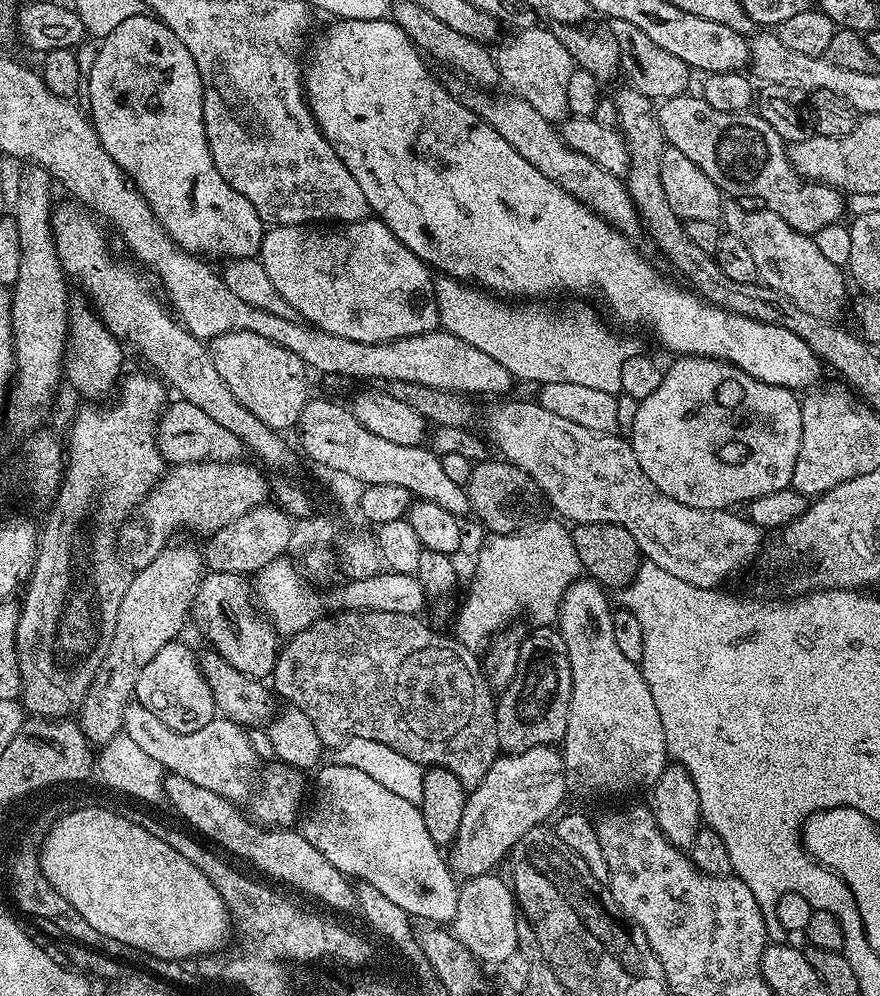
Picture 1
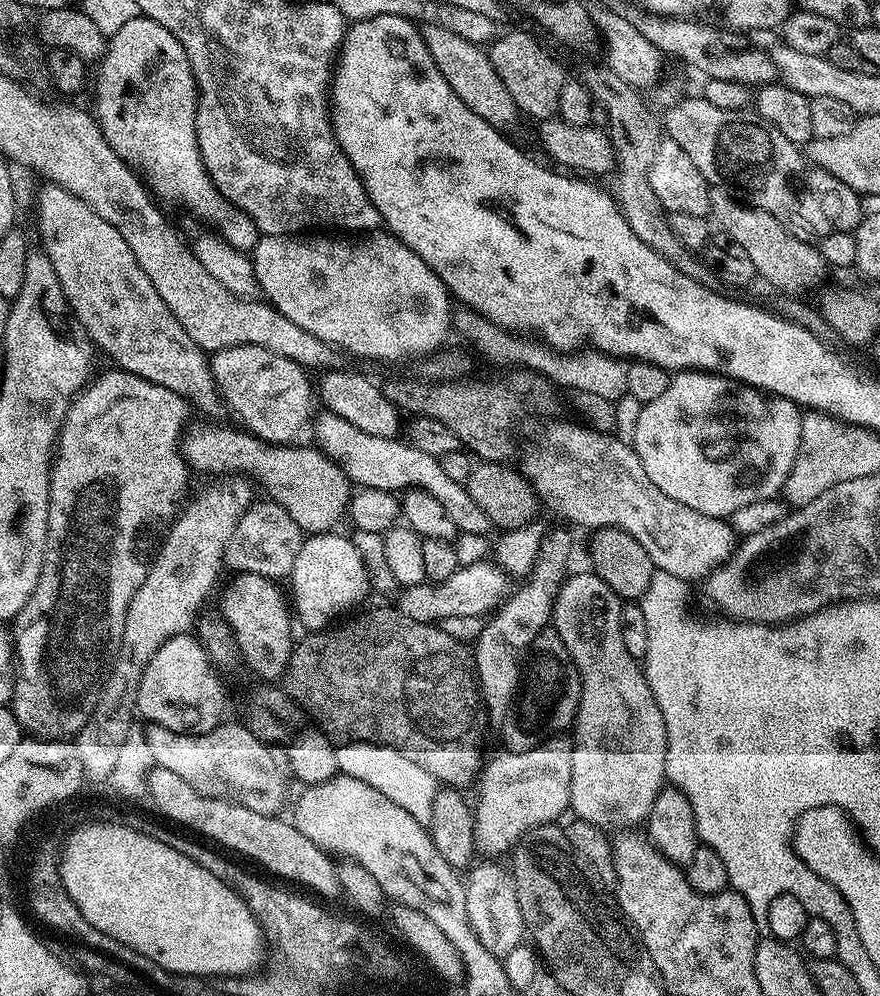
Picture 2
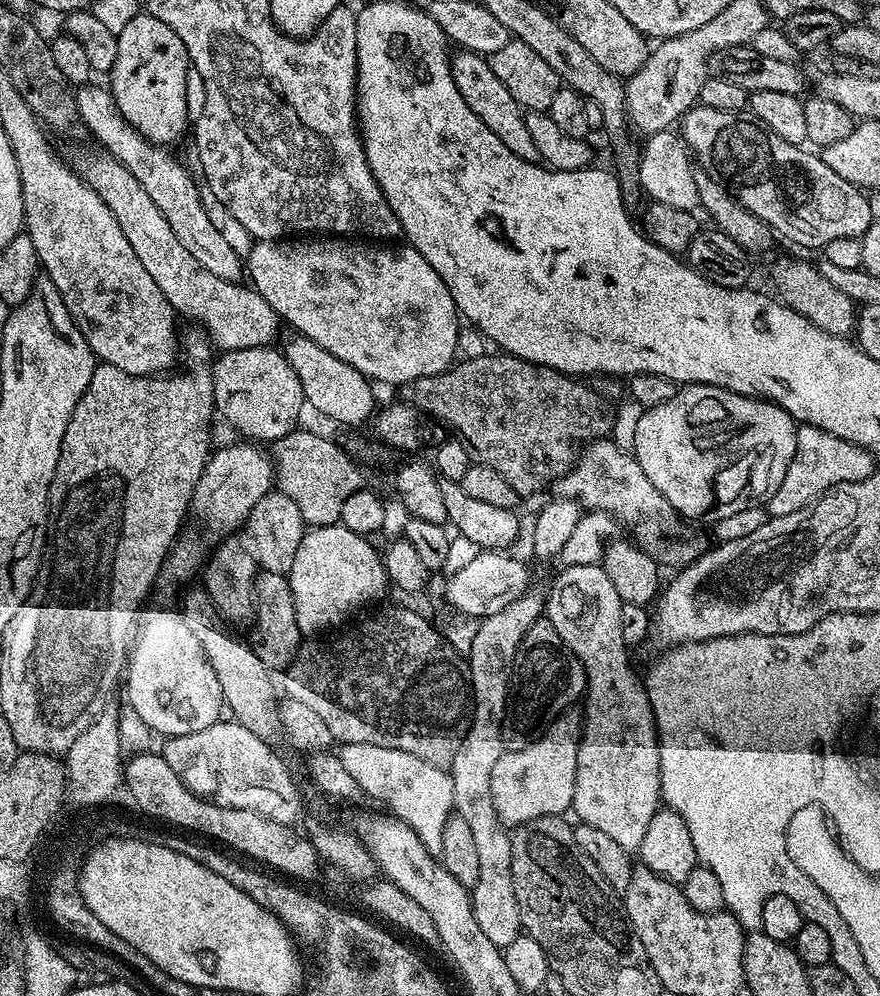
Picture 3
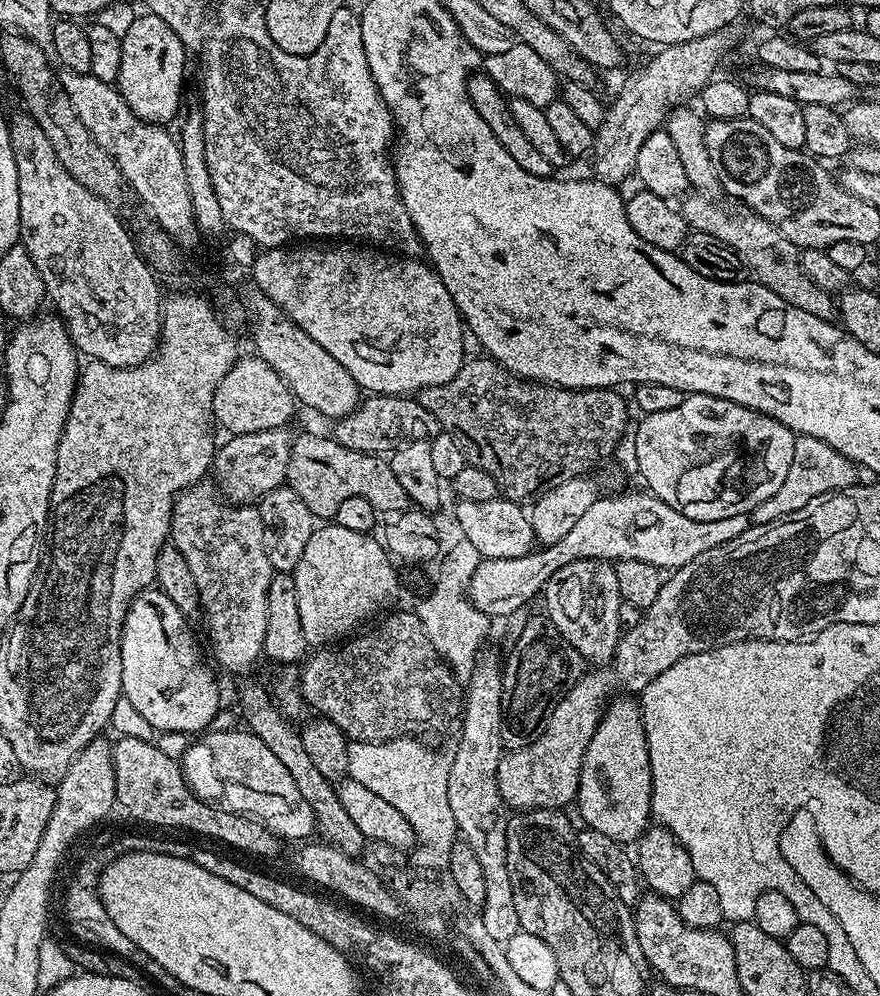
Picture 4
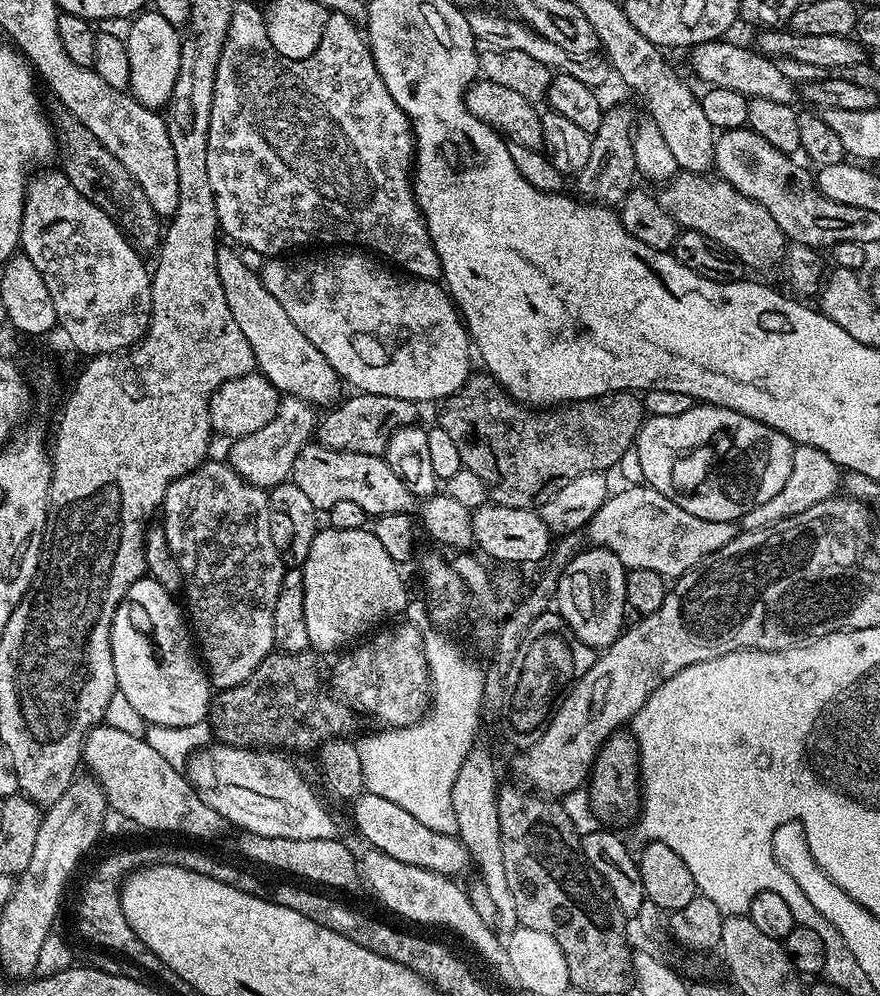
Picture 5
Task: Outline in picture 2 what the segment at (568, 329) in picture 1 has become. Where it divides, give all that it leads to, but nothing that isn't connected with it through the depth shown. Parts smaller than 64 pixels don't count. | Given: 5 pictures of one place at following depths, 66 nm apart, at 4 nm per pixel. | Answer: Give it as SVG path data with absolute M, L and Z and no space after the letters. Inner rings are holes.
M460 310L455 313L454 328L457 333L460 331L486 359L493 360L496 366L528 368L551 380L553 385L560 387L561 384L562 387L572 388L571 390L576 392L598 394L599 397L613 402L619 401L619 396L622 396L621 361L617 357L607 356L605 352L595 350L581 350L575 354L556 352L543 342L533 342L531 339L521 338L517 333L508 332L505 328L490 322L485 316L479 316L471 310Z

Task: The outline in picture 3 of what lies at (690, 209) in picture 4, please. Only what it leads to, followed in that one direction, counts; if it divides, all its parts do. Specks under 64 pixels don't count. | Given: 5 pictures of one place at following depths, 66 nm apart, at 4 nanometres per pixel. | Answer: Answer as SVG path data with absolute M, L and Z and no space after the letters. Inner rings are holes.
M776 256L772 260L772 265L768 268L768 276L772 279L775 295L784 303L787 308L802 314L818 330L826 334L834 334L845 338L853 335L856 326L857 305L852 303L838 286L826 282L826 278L820 273L819 267L815 263L807 264L804 260L795 260L792 256Z

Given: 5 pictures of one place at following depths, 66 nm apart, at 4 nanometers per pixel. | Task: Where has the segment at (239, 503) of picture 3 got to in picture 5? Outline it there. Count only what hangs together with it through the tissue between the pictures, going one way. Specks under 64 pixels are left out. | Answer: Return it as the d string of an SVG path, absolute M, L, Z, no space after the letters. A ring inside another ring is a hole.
M284 396L280 401L280 408L262 426L262 430L254 430L254 434L237 436L228 448L226 462L246 482L265 490L285 483L292 475L294 458L313 439L318 423L318 412L313 405L298 399L296 396Z

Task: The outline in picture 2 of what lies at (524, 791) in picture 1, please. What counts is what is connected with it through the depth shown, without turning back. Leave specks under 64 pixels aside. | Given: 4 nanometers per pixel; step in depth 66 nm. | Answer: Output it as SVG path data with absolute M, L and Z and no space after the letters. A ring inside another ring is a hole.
M549 738L542 744L526 750L525 752L501 751L501 756L496 756L492 761L483 765L478 776L480 784L480 798L474 802L474 832L472 843L477 853L485 852L488 858L500 858L516 847L516 843L532 828L543 824L559 821L563 812L569 811L570 802L570 758L572 745L564 738Z

